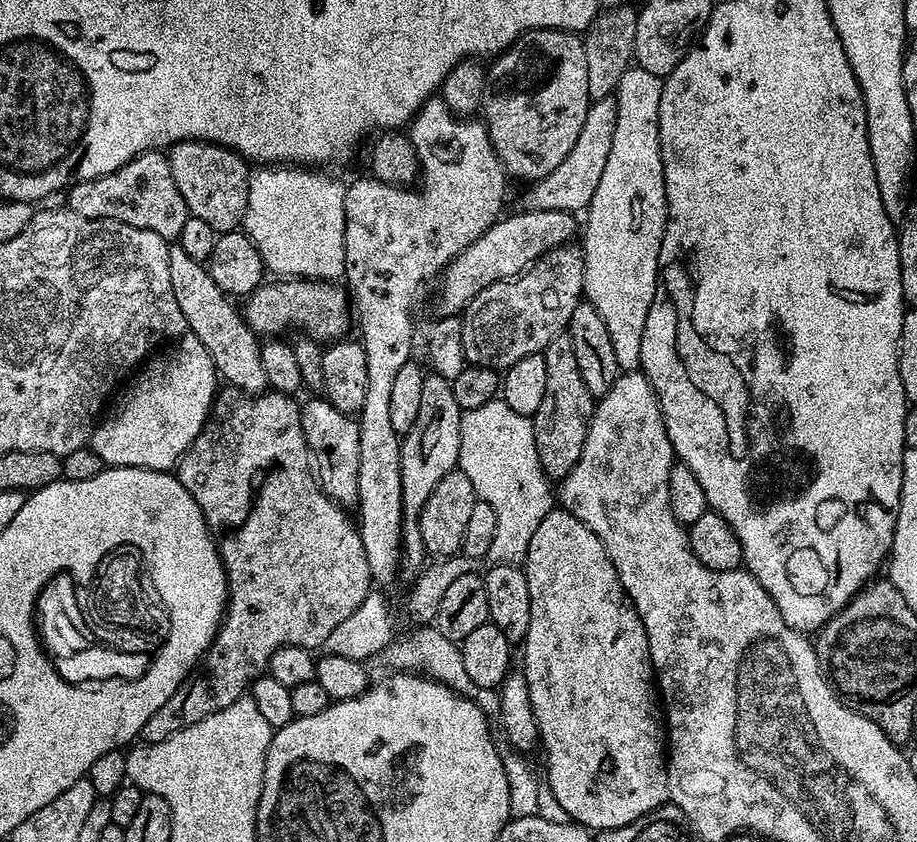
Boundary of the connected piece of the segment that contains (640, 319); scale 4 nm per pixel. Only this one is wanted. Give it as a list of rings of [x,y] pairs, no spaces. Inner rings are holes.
[[[629,66],[615,88],[617,102],[617,126],[610,156],[602,178],[597,182],[593,200],[588,204],[586,216],[588,225],[583,225],[584,244],[584,296],[593,304],[610,330],[610,342],[614,342],[614,354],[618,358],[621,373],[639,369],[642,354],[643,334],[647,315],[654,302],[656,281],[660,271],[660,247],[664,228],[668,225],[668,199],[664,185],[664,167],[660,157],[660,115],[658,106],[664,85],[661,77]]]

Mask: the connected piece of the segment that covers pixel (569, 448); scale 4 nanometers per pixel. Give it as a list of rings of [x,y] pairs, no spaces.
[[[563,334],[554,338],[542,355],[548,378],[546,398],[542,398],[542,406],[538,406],[532,420],[532,429],[536,435],[536,457],[540,459],[540,467],[544,469],[545,476],[560,482],[572,473],[582,454],[588,437],[588,421],[594,411],[594,398],[590,390],[586,390],[582,370],[578,370],[578,358],[574,356],[571,336]]]

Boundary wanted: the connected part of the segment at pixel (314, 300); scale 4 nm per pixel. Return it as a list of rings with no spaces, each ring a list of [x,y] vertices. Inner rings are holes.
[[[284,278],[276,283],[280,284],[265,282],[247,297],[246,319],[253,332],[264,338],[276,338],[281,335],[279,332],[284,332],[287,328],[301,328],[305,337],[317,342],[332,342],[345,335],[344,323],[348,320],[348,312],[350,316],[350,296],[339,283],[303,278]]]

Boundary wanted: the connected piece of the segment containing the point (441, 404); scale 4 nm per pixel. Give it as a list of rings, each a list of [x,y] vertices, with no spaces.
[[[439,374],[427,377],[422,386],[420,405],[416,420],[411,428],[403,433],[400,442],[400,473],[402,474],[402,502],[404,503],[404,531],[402,533],[402,556],[405,561],[420,564],[426,560],[422,534],[420,533],[420,511],[440,482],[460,463],[460,418],[462,409],[452,393],[452,385]]]

